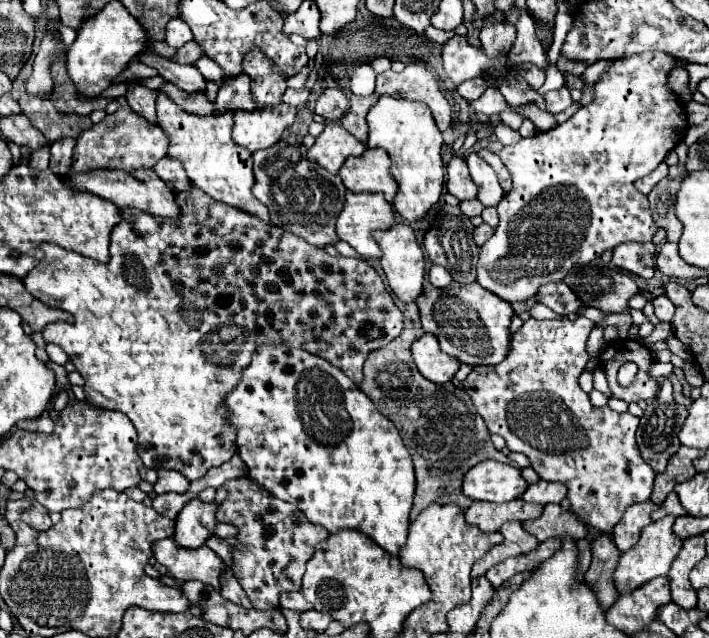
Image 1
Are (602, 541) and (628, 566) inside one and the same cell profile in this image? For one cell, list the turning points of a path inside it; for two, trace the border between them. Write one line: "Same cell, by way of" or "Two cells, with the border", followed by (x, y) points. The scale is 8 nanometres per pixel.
Two cells, with the border (620, 594), (618, 590), (616, 590), (616, 585), (613, 581), (612, 574), (616, 569), (621, 553)

